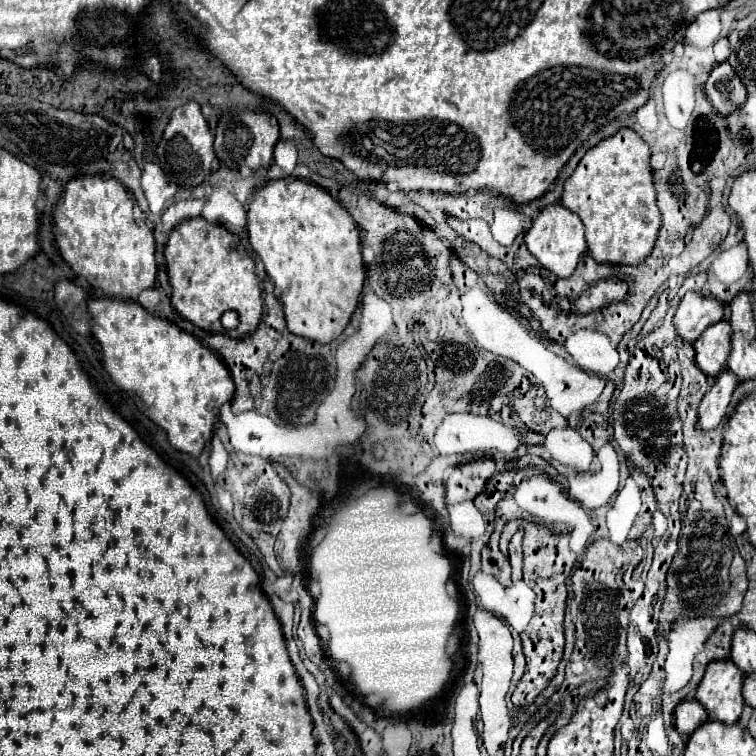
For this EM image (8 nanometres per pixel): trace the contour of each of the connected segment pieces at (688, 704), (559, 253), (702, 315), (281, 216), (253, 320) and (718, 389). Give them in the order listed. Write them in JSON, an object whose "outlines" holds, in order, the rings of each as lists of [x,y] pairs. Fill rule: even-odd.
{"outlines":[[[[684,700],[676,706],[674,718],[674,726],[680,734],[692,734],[708,720],[708,714],[704,712],[704,708],[700,708],[698,700]]],[[[562,204],[546,206],[538,218],[532,222],[528,232],[524,234],[524,242],[532,256],[538,258],[538,262],[550,270],[558,278],[570,278],[580,262],[580,258],[588,252],[586,240],[584,240],[584,224],[576,218],[576,214],[568,212]]],[[[690,292],[680,300],[672,324],[684,344],[694,344],[700,338],[700,334],[710,324],[720,322],[722,316],[724,306],[720,302],[698,292]]],[[[290,178],[274,180],[258,188],[248,204],[246,220],[250,244],[262,258],[266,274],[272,278],[274,286],[282,292],[282,306],[290,332],[316,342],[330,342],[340,336],[358,308],[366,280],[366,268],[360,256],[360,230],[346,208],[324,188],[300,178]]],[[[192,218],[170,232],[164,256],[172,284],[172,306],[186,320],[228,338],[244,338],[258,328],[264,316],[262,288],[256,266],[242,248],[238,234],[228,232],[224,226],[210,224],[204,218]],[[226,310],[236,310],[240,314],[240,326],[236,330],[226,330],[220,324],[220,316]]],[[[724,370],[716,378],[714,386],[706,392],[706,396],[702,398],[702,402],[698,406],[698,428],[704,434],[712,432],[720,424],[736,386],[738,386],[738,380],[728,370]]]]}

